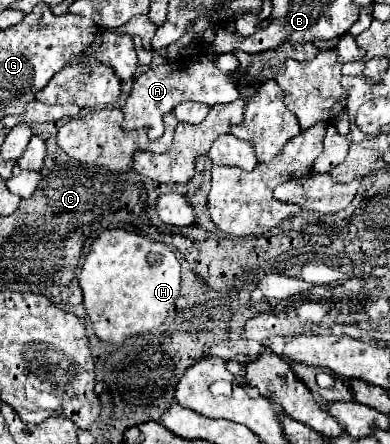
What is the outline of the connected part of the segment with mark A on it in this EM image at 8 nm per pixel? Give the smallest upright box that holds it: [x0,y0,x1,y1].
[123,52,237,138]

